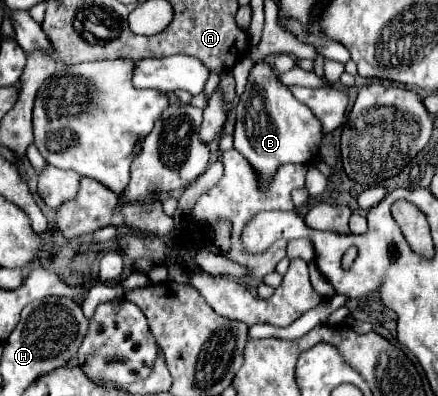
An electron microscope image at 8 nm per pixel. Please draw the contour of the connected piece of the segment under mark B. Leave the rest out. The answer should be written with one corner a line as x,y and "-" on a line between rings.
255,63
249,73
245,93
235,107
235,149
257,169
261,181
267,183
275,169
283,163
311,161
323,139
323,127
307,105
297,101
285,87
269,63

